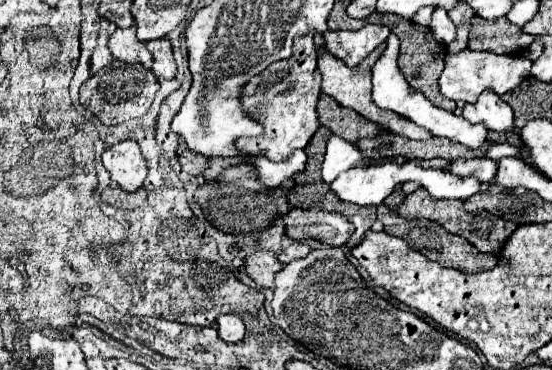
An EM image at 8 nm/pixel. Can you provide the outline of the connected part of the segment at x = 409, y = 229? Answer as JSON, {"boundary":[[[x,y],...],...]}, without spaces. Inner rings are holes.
{"boundary":[[[379,205],[377,211],[377,219],[385,225],[385,233],[401,237],[409,243],[411,249],[423,253],[427,259],[441,263],[443,267],[453,267],[465,273],[477,273],[477,271],[485,271],[497,265],[497,257],[491,253],[481,253],[475,247],[471,247],[471,243],[467,243],[467,239],[459,237],[459,235],[451,235],[449,231],[445,231],[445,227],[439,227],[439,223],[429,221],[429,219],[403,219],[399,213],[387,209],[385,205]]]}

